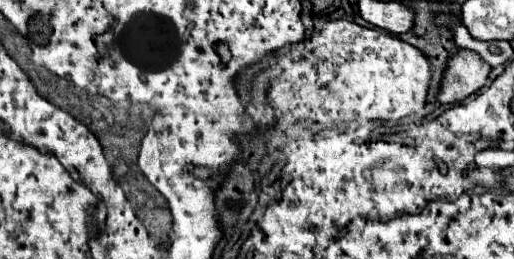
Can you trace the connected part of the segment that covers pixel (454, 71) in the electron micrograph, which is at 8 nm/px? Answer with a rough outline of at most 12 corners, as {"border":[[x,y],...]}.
{"border":[[475,51],[447,61],[439,103],[479,91],[491,73]]}

